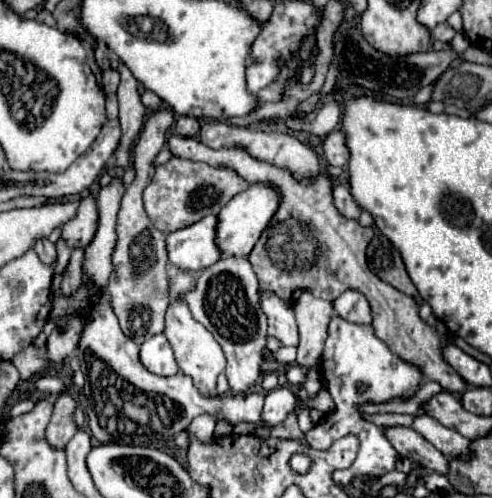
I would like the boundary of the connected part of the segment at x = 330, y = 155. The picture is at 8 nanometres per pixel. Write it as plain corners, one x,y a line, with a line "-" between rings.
334,130
324,138
324,156
326,156
328,164
332,164
332,166
346,166
348,164
348,152
344,146
342,130

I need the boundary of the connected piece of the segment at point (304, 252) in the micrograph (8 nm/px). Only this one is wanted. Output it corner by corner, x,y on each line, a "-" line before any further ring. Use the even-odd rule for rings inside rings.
172,134
168,138
168,148
178,158
206,162
214,168
230,168
238,172
238,176
242,176
248,184
262,182
278,190
278,212
272,216
270,224
248,256
258,276
260,288
266,288
266,292
274,292
286,304
294,304
294,300
298,300
302,292
318,294
320,298
330,302
334,302
344,290
350,288
362,292
372,304
372,328
376,336
384,340
396,356
412,366
418,366
426,382
438,382
446,392
452,394
466,392
466,380
462,380
462,376
458,376
458,372
448,362
444,362
440,354
442,340
434,328
420,320
414,298
398,292
394,286
382,282
370,272
366,262
366,248
374,238
374,230
362,228
358,220
348,220
338,214
332,204
332,180
326,174
320,174
312,184
302,186
290,176
288,170
254,160
242,148
214,150
202,144
198,138
184,138
180,134

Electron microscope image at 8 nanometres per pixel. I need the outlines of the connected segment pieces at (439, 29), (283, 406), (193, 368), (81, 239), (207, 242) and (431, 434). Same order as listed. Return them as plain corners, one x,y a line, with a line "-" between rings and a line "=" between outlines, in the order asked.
446,22
438,24
438,26
432,30
432,38
440,40
440,42
450,42
454,36
456,36
456,30
454,30
452,26
448,26
=
280,386
272,392
266,394
266,402
264,402
264,414
262,414
262,420
264,420
264,426
278,426
282,424
288,414
296,412
296,396
290,388
286,386
=
170,300
168,310
166,310
164,336
168,338
168,342
170,342
172,350
174,350
174,356
176,356
176,362
178,362
180,370
194,380
196,388
202,394
212,394
216,390
218,374
224,372
226,358
224,358
224,352
222,352
220,344
214,340
214,336
202,324
198,324
192,318
190,308
188,308
188,304
184,300
=
92,196
82,198
78,216
72,218
62,226
62,240
68,244
68,248
84,248
98,226
98,212
96,212
96,202
=
204,216
190,228
166,234
168,262
176,268
198,272
212,266
220,258
220,250
214,244
216,216
=
422,414
416,416
412,422
412,428
420,432
432,446
436,446
440,452
452,456
452,458
468,458
468,444
470,440
464,438
462,434
454,432
452,428
442,426
436,418

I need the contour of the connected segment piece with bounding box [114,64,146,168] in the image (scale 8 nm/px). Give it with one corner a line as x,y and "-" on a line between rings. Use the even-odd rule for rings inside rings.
120,64
118,72
120,72
118,104
120,104
120,126
122,126
122,148
118,148
118,152
126,152
126,164
114,162
114,168
126,168
132,164
132,148
144,124
146,108
136,92
138,82
132,76
132,72
124,64

